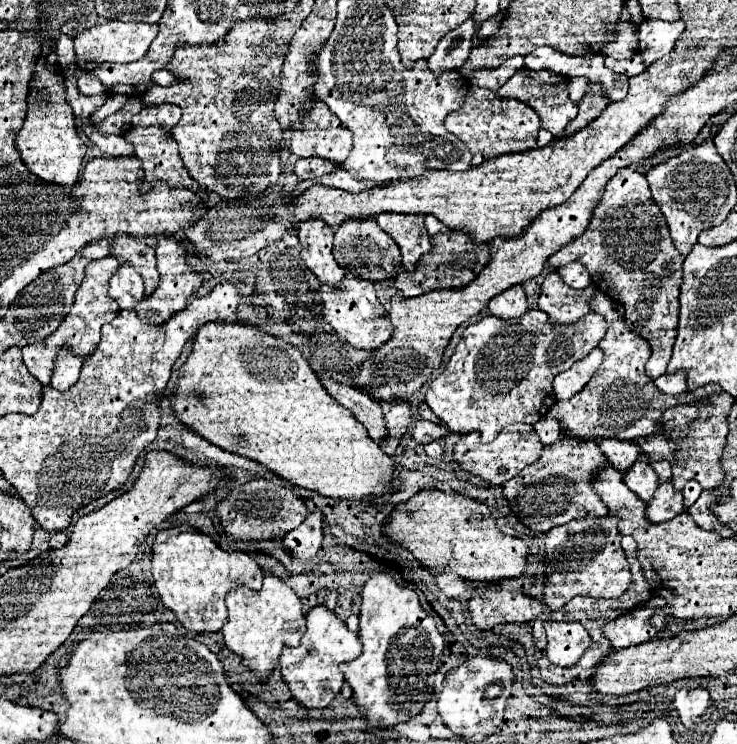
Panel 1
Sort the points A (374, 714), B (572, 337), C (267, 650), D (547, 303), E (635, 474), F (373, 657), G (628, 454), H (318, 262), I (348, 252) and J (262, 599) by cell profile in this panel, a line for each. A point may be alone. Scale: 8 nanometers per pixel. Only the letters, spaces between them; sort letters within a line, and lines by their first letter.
A F
B
C J
D
E
G
H
I

